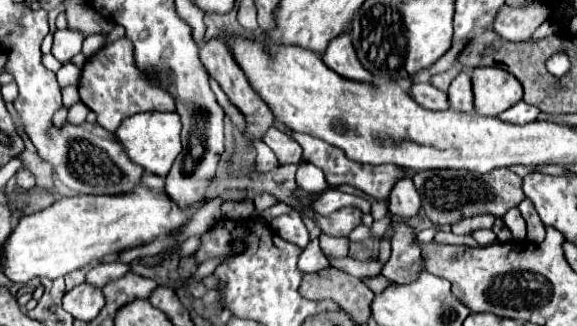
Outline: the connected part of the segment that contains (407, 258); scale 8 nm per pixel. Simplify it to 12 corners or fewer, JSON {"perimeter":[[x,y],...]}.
{"perimeter":[[398,223],[382,275],[406,285],[424,271],[414,231]]}

